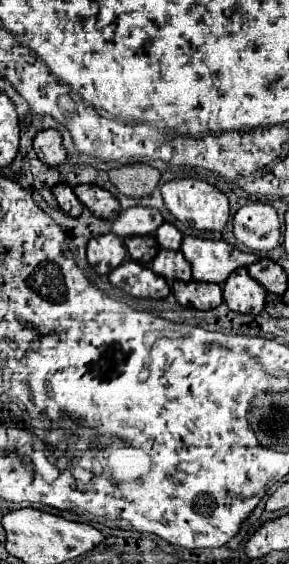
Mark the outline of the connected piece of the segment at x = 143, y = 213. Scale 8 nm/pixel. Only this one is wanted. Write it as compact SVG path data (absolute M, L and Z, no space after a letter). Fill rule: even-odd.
M131 207L131 209L117 215L117 219L113 221L111 233L115 233L121 239L125 239L125 237L145 237L145 235L155 233L161 223L163 223L163 217L157 209Z

